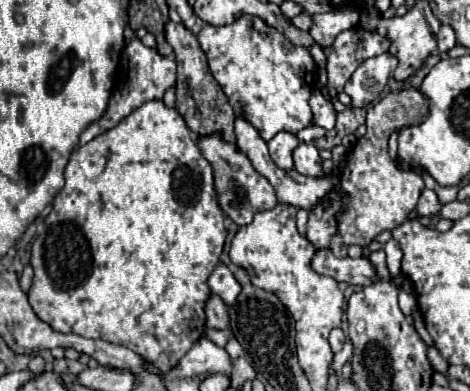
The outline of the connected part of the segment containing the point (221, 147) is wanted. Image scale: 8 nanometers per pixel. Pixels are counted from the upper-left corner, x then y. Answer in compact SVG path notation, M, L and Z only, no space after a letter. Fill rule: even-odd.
M207 136L207 138L199 138L199 146L203 156L215 168L215 188L217 188L219 204L235 224L245 226L253 220L257 212L271 210L273 206L277 206L277 194L271 182L251 166L249 158L243 152L239 152L235 144L223 142L221 136Z

